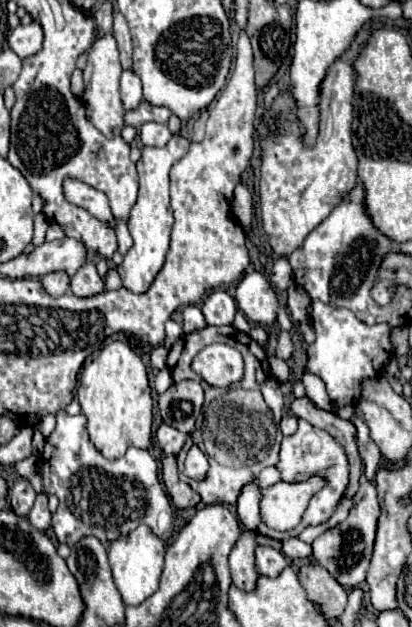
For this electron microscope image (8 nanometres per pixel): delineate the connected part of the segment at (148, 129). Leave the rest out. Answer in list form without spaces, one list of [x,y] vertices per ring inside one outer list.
[[[149,122],[149,124],[141,126],[139,136],[141,136],[141,142],[145,146],[165,146],[169,142],[169,138],[171,138],[171,132],[169,132],[167,124]]]

